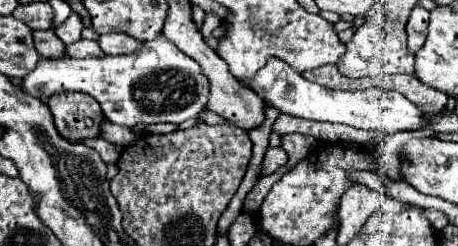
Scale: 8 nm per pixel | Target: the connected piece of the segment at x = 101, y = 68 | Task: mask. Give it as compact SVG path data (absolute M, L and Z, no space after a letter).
M162 33L146 41L138 51L116 57L96 59L40 59L36 69L24 77L22 89L42 101L52 93L80 91L92 95L104 115L118 125L134 127L134 123L182 123L196 117L208 103L210 85L200 65L184 55Z

